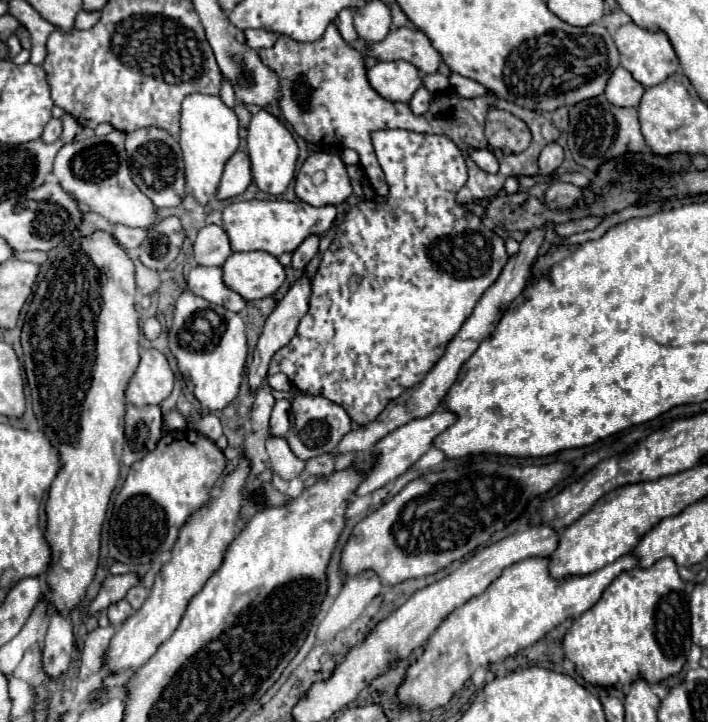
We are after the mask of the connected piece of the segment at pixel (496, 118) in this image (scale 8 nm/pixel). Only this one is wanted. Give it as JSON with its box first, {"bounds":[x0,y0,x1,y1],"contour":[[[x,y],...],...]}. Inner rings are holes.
{"bounds":[484,106,530,154],"contour":[[[490,106],[486,114],[484,134],[488,138],[488,144],[502,150],[504,154],[520,154],[530,144],[530,130],[526,122],[496,106]]]}

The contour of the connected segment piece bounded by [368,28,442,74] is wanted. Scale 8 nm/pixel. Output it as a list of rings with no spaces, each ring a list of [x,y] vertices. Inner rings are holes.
[[[396,28],[382,42],[372,44],[368,54],[380,60],[406,60],[421,74],[435,73],[442,61],[430,38],[416,28]]]

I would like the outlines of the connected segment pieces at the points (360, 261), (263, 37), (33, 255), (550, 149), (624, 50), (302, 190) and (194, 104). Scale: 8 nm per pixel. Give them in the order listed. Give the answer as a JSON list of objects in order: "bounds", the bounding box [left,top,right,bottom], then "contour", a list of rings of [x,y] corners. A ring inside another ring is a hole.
[{"bounds":[270,130,508,424],"contour":[[[374,130],[372,132],[372,144],[374,144],[374,150],[376,150],[376,156],[378,156],[378,162],[380,162],[380,166],[382,166],[382,170],[384,170],[384,174],[386,174],[386,182],[388,182],[388,186],[390,186],[390,198],[386,198],[386,204],[378,204],[378,202],[360,202],[354,210],[350,210],[348,214],[346,214],[346,218],[344,218],[344,222],[338,226],[338,230],[336,230],[336,236],[334,236],[334,240],[332,240],[332,244],[330,244],[330,248],[324,252],[324,256],[322,256],[322,260],[320,260],[320,266],[318,266],[318,272],[316,272],[316,276],[314,276],[314,280],[312,280],[312,294],[310,294],[310,308],[308,308],[308,312],[306,312],[306,316],[300,320],[300,324],[298,324],[298,330],[296,330],[296,334],[294,334],[294,338],[284,346],[284,348],[280,348],[276,354],[274,354],[274,358],[272,358],[272,362],[270,362],[270,374],[276,374],[278,370],[280,372],[284,372],[288,378],[290,378],[290,382],[298,388],[298,390],[302,390],[302,392],[310,392],[310,394],[316,394],[316,396],[324,396],[324,398],[328,398],[330,402],[334,402],[334,404],[340,404],[346,412],[348,412],[348,416],[356,422],[356,424],[370,424],[370,422],[374,422],[376,418],[378,418],[378,414],[386,408],[386,404],[388,402],[392,402],[394,398],[398,398],[404,390],[408,390],[408,388],[412,388],[414,384],[418,384],[420,380],[424,380],[426,378],[426,374],[428,374],[428,370],[432,370],[432,366],[444,356],[444,350],[446,350],[446,346],[448,346],[448,342],[458,334],[458,330],[460,330],[460,326],[466,322],[466,318],[472,314],[472,310],[474,310],[474,306],[476,306],[476,302],[482,298],[482,294],[492,286],[492,282],[496,282],[496,278],[500,276],[500,272],[502,272],[502,268],[506,266],[506,262],[508,262],[508,254],[506,254],[506,246],[504,246],[504,240],[498,236],[498,234],[484,234],[484,224],[482,224],[482,220],[478,218],[478,216],[472,216],[470,212],[466,212],[460,204],[456,204],[456,202],[452,202],[452,200],[424,200],[424,198],[428,198],[428,194],[448,194],[448,190],[452,190],[452,198],[456,200],[456,192],[458,192],[458,188],[462,188],[464,184],[466,184],[466,178],[468,178],[468,174],[466,174],[466,164],[464,164],[464,156],[460,154],[460,150],[452,144],[452,140],[448,140],[446,136],[428,136],[428,134],[416,134],[416,132],[408,132],[408,130]],[[416,182],[416,186],[422,186],[424,188],[424,198],[416,198],[416,194],[412,194],[412,184]]]},{"bounds":[244,30,276,50],"contour":[[[246,30],[244,36],[246,36],[248,46],[252,46],[254,50],[270,48],[276,42],[276,34],[268,32],[268,30]]]},{"bounds":[16,250,48,264],"contour":[[[32,250],[32,252],[16,252],[18,258],[22,260],[30,260],[30,262],[36,262],[36,264],[44,264],[48,260],[48,254],[46,252],[40,252],[40,250]]]},{"bounds":[538,142,564,178],"contour":[[[556,142],[548,144],[548,146],[540,152],[540,158],[538,158],[538,174],[540,174],[540,176],[546,176],[546,178],[552,176],[554,170],[562,164],[562,158],[564,158],[562,148],[560,148]]]},{"bounds":[614,22,678,88],"contour":[[[634,22],[624,24],[616,30],[614,34],[614,42],[618,46],[620,52],[620,64],[632,74],[632,78],[636,78],[636,82],[640,82],[644,88],[656,86],[660,82],[664,82],[668,76],[672,76],[678,70],[678,56],[668,40],[666,34],[662,32],[648,32],[640,26],[636,26]]]},{"bounds":[294,152,352,206],"contour":[[[314,152],[302,164],[294,190],[300,200],[312,206],[338,206],[352,194],[342,158],[330,152]]]},{"bounds":[180,94,238,204],"contour":[[[190,94],[182,102],[180,126],[180,148],[186,166],[186,188],[198,204],[208,204],[216,196],[228,158],[238,150],[238,118],[234,110],[230,110],[218,96]]]}]

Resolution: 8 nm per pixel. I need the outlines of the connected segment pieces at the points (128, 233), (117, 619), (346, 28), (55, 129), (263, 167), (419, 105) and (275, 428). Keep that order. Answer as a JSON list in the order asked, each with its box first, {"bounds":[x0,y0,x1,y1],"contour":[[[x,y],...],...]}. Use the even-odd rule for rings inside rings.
[{"bounds":[114,224,146,250],"contour":[[[116,224],[114,234],[116,234],[116,240],[120,242],[120,246],[124,246],[126,250],[138,248],[146,238],[144,228],[128,228],[128,226],[122,226],[122,224]]]},{"bounds":[108,600,134,628],"contour":[[[120,600],[120,602],[112,604],[112,606],[108,606],[108,618],[110,618],[110,624],[114,628],[118,628],[132,614],[134,614],[134,608],[128,604],[128,600]]]},{"bounds":[336,10,358,42],"contour":[[[342,10],[338,20],[336,20],[336,26],[338,26],[338,30],[346,42],[354,42],[358,38],[354,24],[352,24],[352,10]]]},{"bounds":[42,118,62,144],"contour":[[[52,118],[52,120],[46,124],[46,128],[44,128],[42,140],[48,142],[48,144],[52,144],[52,142],[56,142],[56,140],[60,138],[60,134],[62,134],[62,122],[60,122],[58,118]]]},{"bounds":[248,110,298,196],"contour":[[[260,110],[252,116],[248,126],[248,154],[252,160],[252,176],[256,186],[264,194],[280,196],[286,192],[288,184],[294,178],[296,170],[296,158],[298,158],[298,144],[292,138],[292,134],[266,110]]]},{"bounds":[410,86,432,116],"contour":[[[420,86],[420,88],[416,90],[416,94],[412,96],[412,100],[410,100],[410,110],[412,110],[416,116],[422,116],[422,114],[428,112],[430,102],[432,102],[432,96],[428,94],[428,90],[426,90],[424,86]]]},{"bounds":[270,400,290,436],"contour":[[[276,400],[272,418],[270,418],[270,432],[274,436],[286,436],[290,430],[290,400]]]}]

